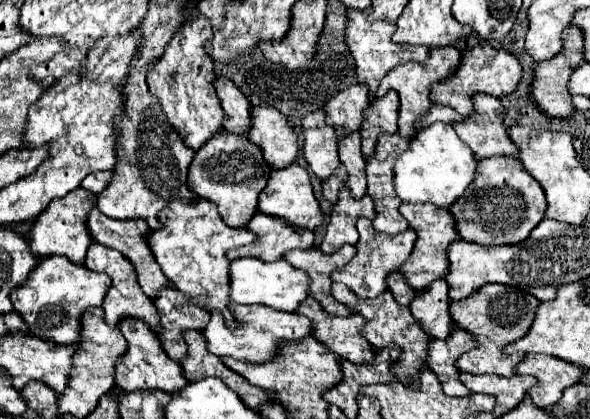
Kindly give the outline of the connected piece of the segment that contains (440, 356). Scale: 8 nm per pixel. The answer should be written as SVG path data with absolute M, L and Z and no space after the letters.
M452 329L452 333L446 339L430 339L428 343L428 355L426 365L438 375L438 381L442 383L442 391L450 397L468 397L468 389L460 385L458 381L458 369L456 369L456 357L460 357L464 351L474 349L476 341L472 341L470 333L464 333L462 329Z

